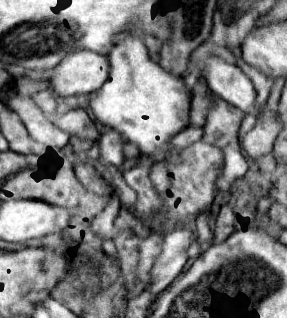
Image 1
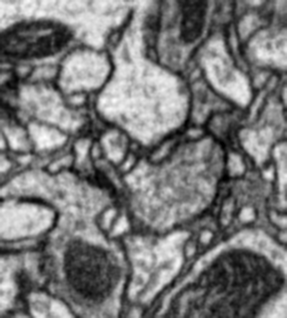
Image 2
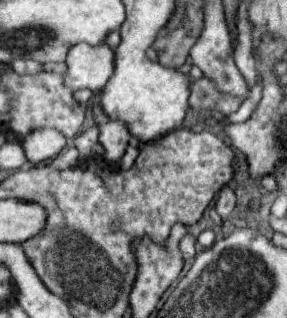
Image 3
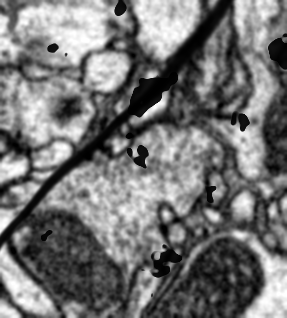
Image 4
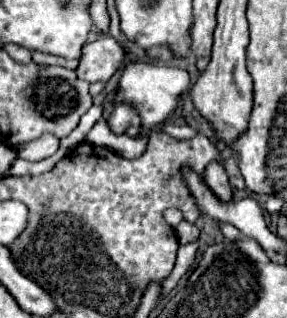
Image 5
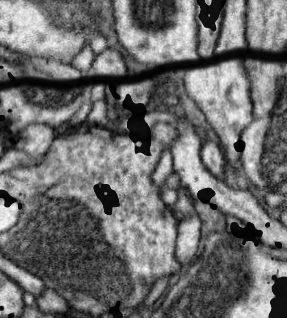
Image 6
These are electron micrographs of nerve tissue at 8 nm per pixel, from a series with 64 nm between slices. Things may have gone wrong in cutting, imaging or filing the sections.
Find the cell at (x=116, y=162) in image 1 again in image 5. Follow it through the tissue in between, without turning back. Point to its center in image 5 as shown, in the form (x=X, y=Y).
(x=124, y=115)

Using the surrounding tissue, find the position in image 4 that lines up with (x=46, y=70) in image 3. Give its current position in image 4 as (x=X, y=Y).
(x=56, y=78)

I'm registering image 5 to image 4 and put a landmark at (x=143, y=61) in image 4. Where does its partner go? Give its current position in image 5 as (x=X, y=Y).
(x=129, y=49)

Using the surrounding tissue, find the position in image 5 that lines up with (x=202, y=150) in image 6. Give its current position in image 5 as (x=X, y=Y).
(x=203, y=164)

